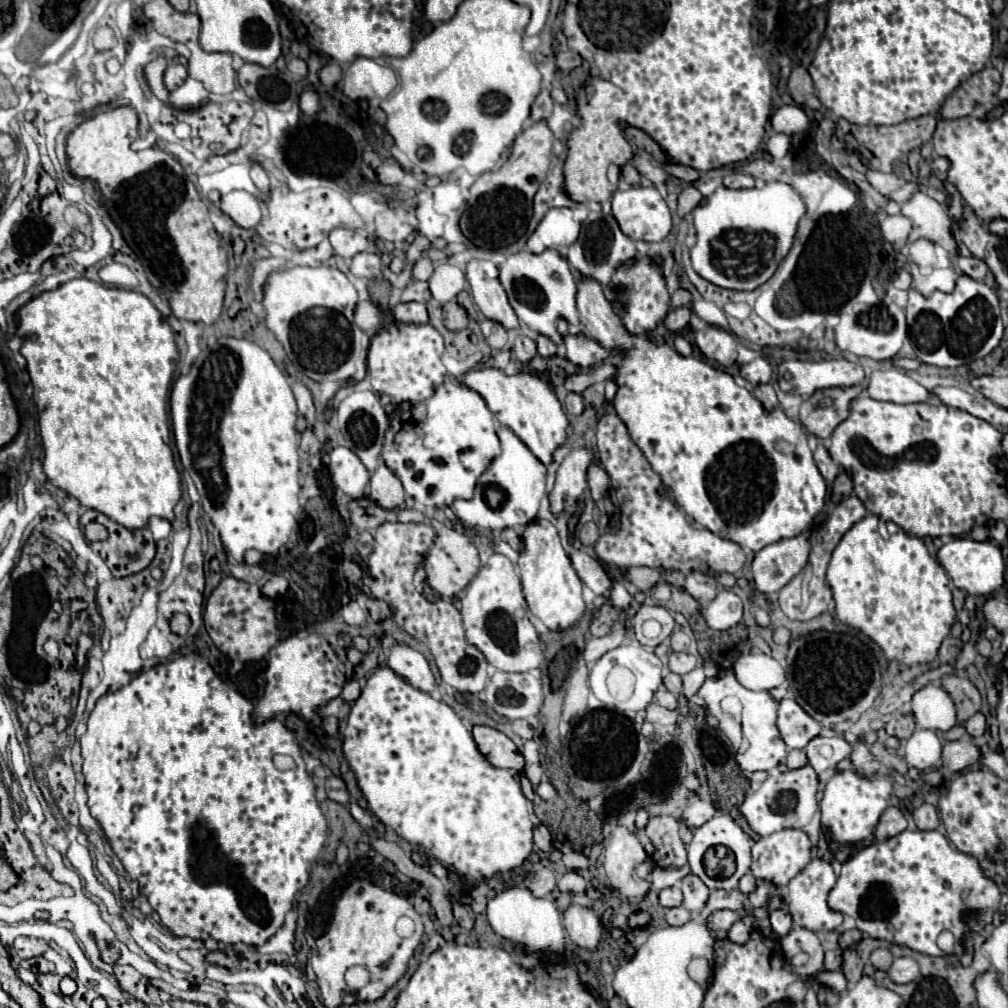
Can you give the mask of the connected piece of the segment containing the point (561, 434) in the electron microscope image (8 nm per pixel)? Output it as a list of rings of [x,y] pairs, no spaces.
[[[487,367],[487,369],[471,369],[463,379],[463,385],[467,385],[469,389],[477,391],[487,407],[491,409],[491,413],[497,417],[497,421],[505,427],[509,427],[535,455],[539,461],[543,461],[545,465],[551,463],[551,453],[565,443],[567,435],[565,429],[569,425],[567,415],[561,409],[561,403],[557,401],[555,393],[547,387],[545,381],[541,381],[539,377],[531,375],[531,373],[519,373],[513,377],[503,375],[499,369],[495,367]]]

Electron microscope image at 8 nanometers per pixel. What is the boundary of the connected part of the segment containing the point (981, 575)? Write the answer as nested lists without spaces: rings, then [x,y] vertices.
[[[971,537],[953,539],[941,545],[935,557],[941,563],[941,567],[949,573],[953,585],[959,589],[965,589],[969,595],[993,595],[993,591],[997,591],[1003,585],[1005,561],[1003,561],[1001,549],[991,541],[979,543],[979,541],[973,541]]]

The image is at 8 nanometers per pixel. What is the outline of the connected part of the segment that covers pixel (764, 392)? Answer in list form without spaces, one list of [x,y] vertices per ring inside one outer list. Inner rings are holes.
[[[759,385],[759,387],[753,391],[753,395],[761,401],[761,405],[763,405],[765,411],[773,411],[773,409],[779,407],[777,395],[775,395],[775,391],[773,391],[771,385]]]

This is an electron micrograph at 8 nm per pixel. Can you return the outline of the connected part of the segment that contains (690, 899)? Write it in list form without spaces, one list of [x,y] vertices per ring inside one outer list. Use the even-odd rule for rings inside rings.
[[[689,873],[681,879],[681,891],[683,891],[683,905],[691,913],[701,913],[701,909],[705,907],[707,899],[709,899],[707,885],[697,875]]]

